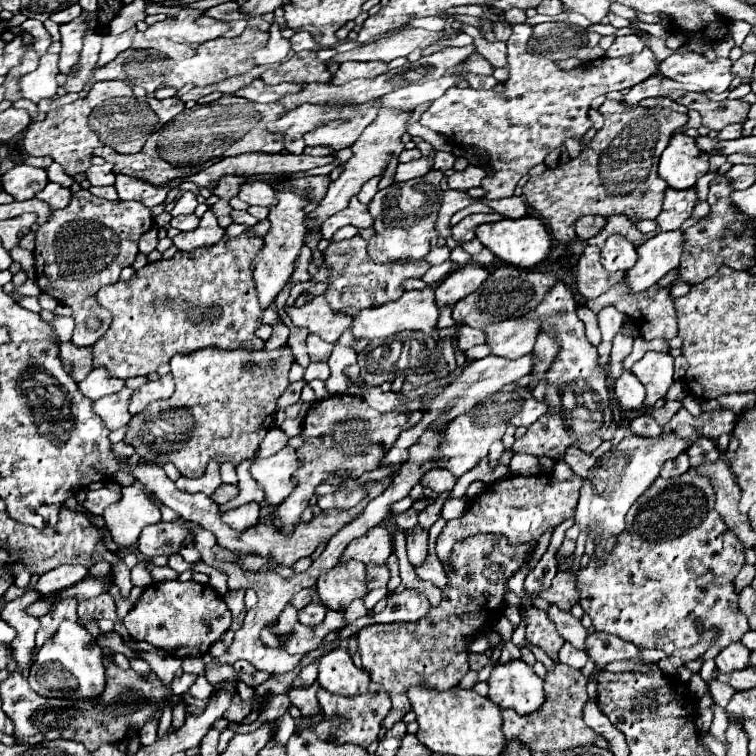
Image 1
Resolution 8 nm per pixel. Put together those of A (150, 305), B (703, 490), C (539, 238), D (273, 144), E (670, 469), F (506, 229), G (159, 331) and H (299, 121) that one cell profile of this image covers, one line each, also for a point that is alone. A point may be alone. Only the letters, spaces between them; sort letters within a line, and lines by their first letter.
A G
B
C F
D
E
H

